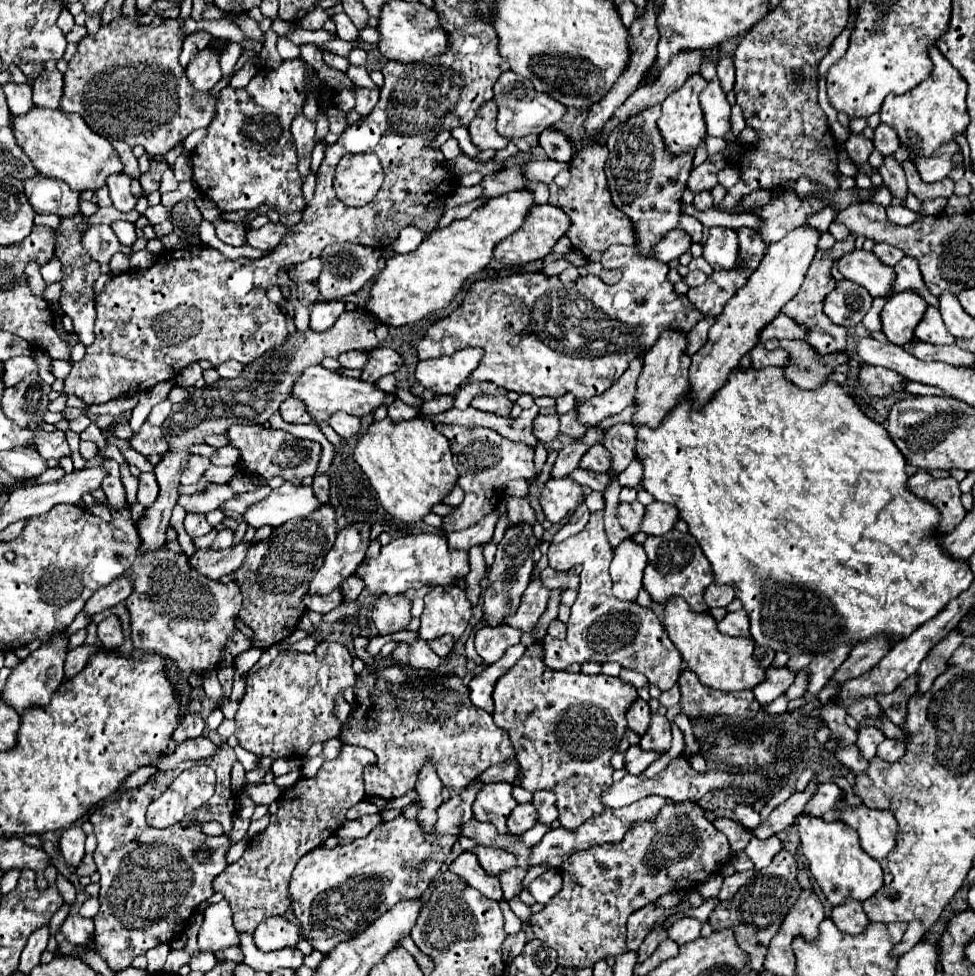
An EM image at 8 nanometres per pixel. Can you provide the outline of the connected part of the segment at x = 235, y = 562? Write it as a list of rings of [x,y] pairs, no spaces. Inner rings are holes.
[[[241,539],[237,545],[219,549],[219,551],[197,549],[191,557],[191,565],[195,565],[195,569],[199,569],[201,573],[207,573],[207,577],[211,577],[211,579],[221,579],[223,575],[229,575],[235,569],[239,569],[239,565],[243,563],[251,545],[253,545],[253,541]]]

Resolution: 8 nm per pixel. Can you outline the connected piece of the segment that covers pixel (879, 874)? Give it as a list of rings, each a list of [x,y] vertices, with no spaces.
[[[801,813],[797,817],[797,827],[801,835],[801,849],[809,861],[809,869],[833,905],[841,905],[847,897],[863,901],[877,893],[877,889],[883,885],[883,871],[879,863],[863,853],[857,833],[843,821],[825,821],[821,817]]]

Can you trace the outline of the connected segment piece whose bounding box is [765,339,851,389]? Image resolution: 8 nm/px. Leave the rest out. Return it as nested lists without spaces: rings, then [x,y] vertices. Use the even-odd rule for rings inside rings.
[[[769,339],[767,349],[785,347],[789,353],[789,365],[783,367],[785,377],[799,385],[801,389],[819,389],[835,373],[835,367],[849,361],[847,351],[835,351],[829,355],[817,353],[807,341],[787,341],[787,339]]]

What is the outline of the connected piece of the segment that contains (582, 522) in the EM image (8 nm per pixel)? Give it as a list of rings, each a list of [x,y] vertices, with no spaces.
[[[583,503],[583,505],[577,507],[577,511],[571,515],[571,519],[557,531],[557,535],[553,537],[553,541],[559,543],[559,541],[565,541],[565,539],[571,537],[571,535],[577,535],[577,533],[587,525],[587,521],[589,521],[589,509],[587,509],[587,505]]]

